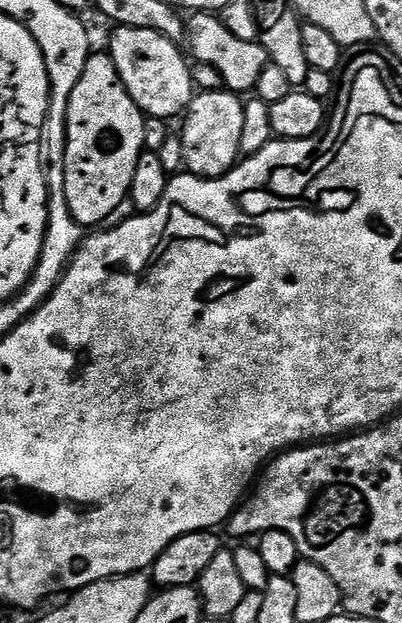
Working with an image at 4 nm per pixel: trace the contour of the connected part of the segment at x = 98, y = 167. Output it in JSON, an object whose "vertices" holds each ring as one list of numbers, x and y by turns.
{"vertices":[[89,53,82,80,70,92,68,139,64,145,66,204,72,219,82,228,99,227,99,222,106,221,126,202,138,160,145,153,145,117,126,92,111,53]]}

